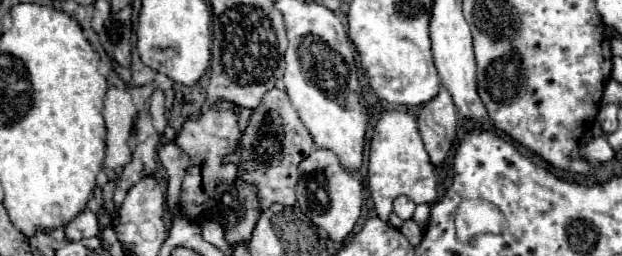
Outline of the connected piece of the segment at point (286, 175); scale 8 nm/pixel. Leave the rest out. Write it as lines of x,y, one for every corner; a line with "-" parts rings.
277,87
269,89
261,101
261,105
253,111
251,115
251,121
249,121
249,127
247,131
243,133
241,137
241,169
243,173
239,173
245,181
249,183
255,183
257,189
259,189
259,199
261,199
261,209
267,209
269,205
273,203
283,203
283,205
295,205
295,185
297,185
297,179
299,179
299,171
297,171
297,165
303,157
307,157
311,151
315,149
315,143
313,143
313,137
311,133
305,129
305,125
301,123
297,111
293,109
291,101
289,101
289,95

